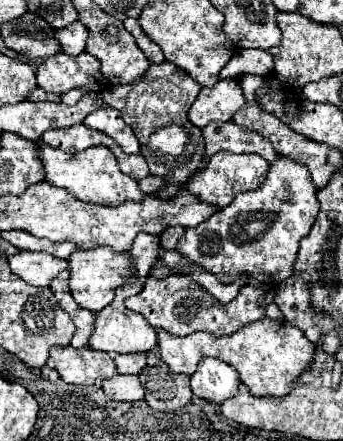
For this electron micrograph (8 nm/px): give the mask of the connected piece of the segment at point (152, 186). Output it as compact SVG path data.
M147 176L139 182L139 188L145 192L145 194L153 194L155 190L159 190L163 186L163 178L157 178L157 176Z

